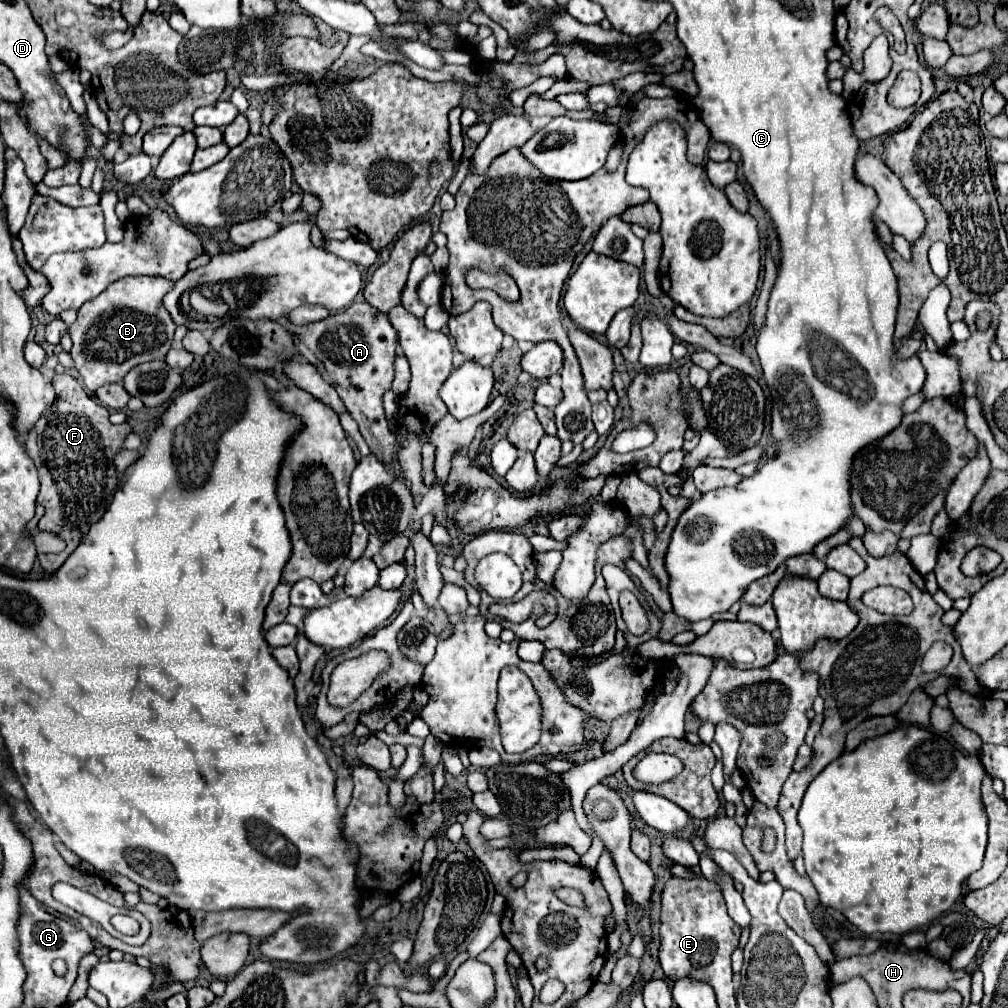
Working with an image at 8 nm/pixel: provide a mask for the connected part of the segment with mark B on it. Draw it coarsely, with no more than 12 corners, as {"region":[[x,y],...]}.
{"region":[[125,276],[79,308],[71,356],[95,392],[165,360],[173,280]]}

